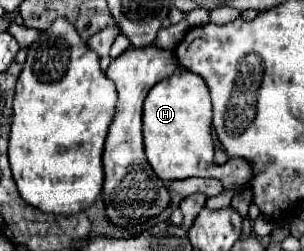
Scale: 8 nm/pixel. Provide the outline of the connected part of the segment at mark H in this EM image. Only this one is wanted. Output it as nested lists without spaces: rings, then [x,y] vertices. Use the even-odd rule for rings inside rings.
[[[187,69],[173,73],[159,81],[147,95],[143,105],[143,141],[149,165],[161,181],[187,179],[187,177],[215,177],[225,189],[237,189],[253,179],[253,165],[235,159],[223,165],[213,161],[215,143],[211,137],[211,115],[213,105],[209,87],[201,77]]]

